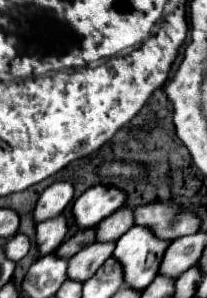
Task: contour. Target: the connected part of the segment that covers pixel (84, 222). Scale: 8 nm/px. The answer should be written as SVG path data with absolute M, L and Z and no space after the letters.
M94 185L74 201L72 205L74 221L80 229L96 227L102 219L120 209L124 205L124 199L126 199L124 191L116 187Z

